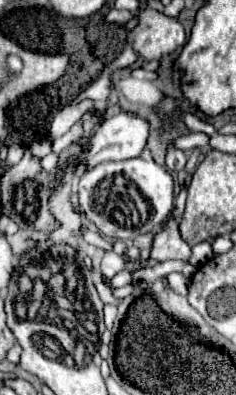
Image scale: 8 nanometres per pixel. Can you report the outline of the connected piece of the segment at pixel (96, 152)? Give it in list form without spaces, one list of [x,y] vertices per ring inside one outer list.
[[[122,111],[96,127],[92,139],[84,145],[78,161],[88,159],[90,167],[104,161],[124,161],[140,157],[150,133],[148,119]]]

